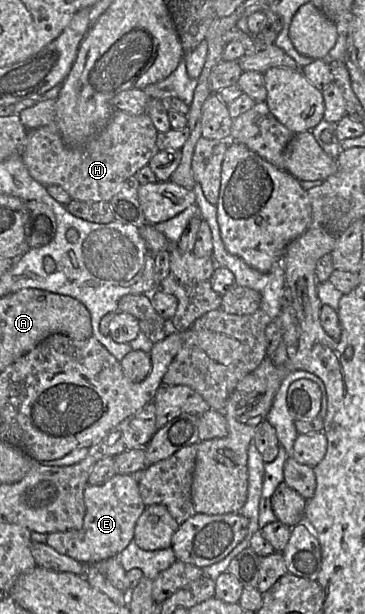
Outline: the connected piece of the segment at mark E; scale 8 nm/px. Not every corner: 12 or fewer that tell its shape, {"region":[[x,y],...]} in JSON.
{"region":[[137,477],[88,483],[82,528],[45,543],[84,565],[117,557],[147,507]]}

